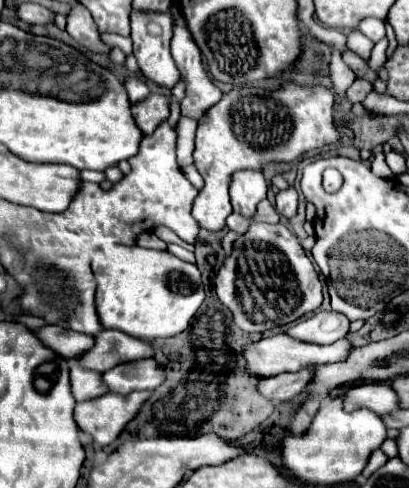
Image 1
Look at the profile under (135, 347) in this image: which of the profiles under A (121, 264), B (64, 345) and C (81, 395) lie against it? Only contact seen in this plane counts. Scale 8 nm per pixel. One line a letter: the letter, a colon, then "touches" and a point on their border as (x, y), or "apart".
A: touches (127, 333)
B: touches (84, 350)
C: touches (87, 367)

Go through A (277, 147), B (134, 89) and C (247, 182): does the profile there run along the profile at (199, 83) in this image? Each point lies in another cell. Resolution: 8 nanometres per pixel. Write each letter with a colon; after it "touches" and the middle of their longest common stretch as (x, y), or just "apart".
A: touches (211, 107)
B: apart
C: apart

